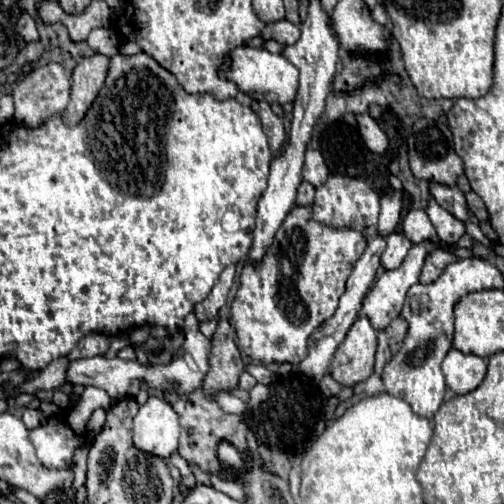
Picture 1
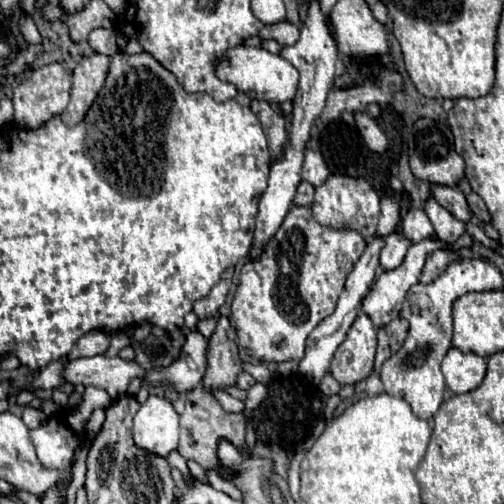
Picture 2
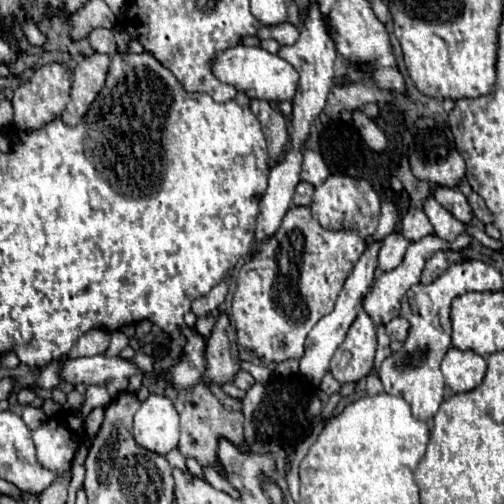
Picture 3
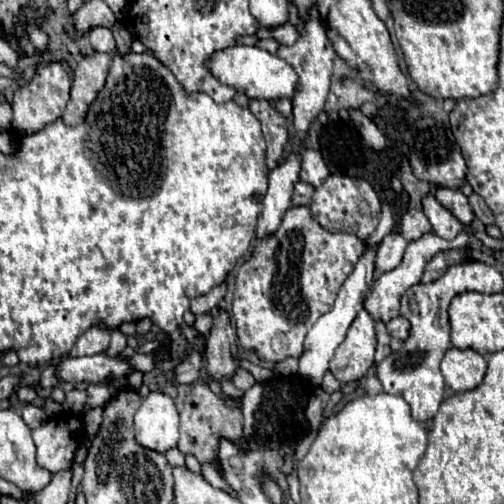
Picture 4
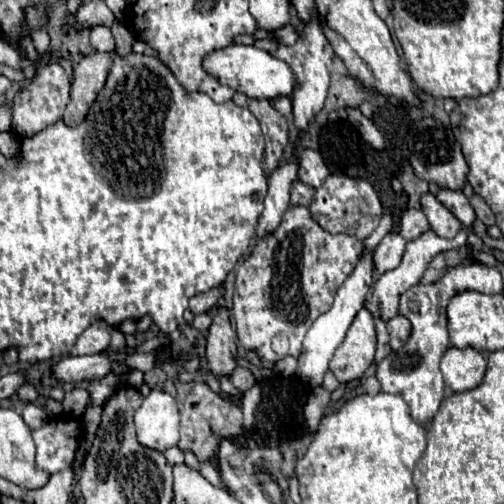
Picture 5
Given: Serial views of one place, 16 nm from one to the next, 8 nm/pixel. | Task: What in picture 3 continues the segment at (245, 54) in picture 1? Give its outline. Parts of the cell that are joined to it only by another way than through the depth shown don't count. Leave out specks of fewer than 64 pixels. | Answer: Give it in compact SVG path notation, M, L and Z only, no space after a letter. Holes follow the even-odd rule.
M238 44L236 48L228 48L220 56L216 56L212 68L218 80L232 84L236 90L244 92L250 98L258 98L266 102L284 102L284 100L292 100L296 94L296 86L298 86L296 68L292 68L292 64L288 64L278 54L270 54L262 48L250 48L244 44Z

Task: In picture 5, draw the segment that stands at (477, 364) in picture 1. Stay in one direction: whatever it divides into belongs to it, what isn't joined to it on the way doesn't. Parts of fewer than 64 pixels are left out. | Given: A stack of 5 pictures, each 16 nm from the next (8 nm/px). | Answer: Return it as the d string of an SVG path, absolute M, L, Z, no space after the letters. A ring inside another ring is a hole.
M448 348L442 358L440 370L444 374L444 382L454 392L466 392L476 388L486 374L486 360L474 348Z

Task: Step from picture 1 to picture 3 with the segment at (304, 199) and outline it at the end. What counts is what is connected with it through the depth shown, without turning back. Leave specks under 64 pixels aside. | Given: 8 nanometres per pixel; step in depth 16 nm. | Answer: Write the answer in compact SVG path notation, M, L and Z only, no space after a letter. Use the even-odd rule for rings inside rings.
M300 182L296 186L296 194L294 194L294 204L296 206L310 206L312 204L312 196L314 196L314 186L308 182Z

